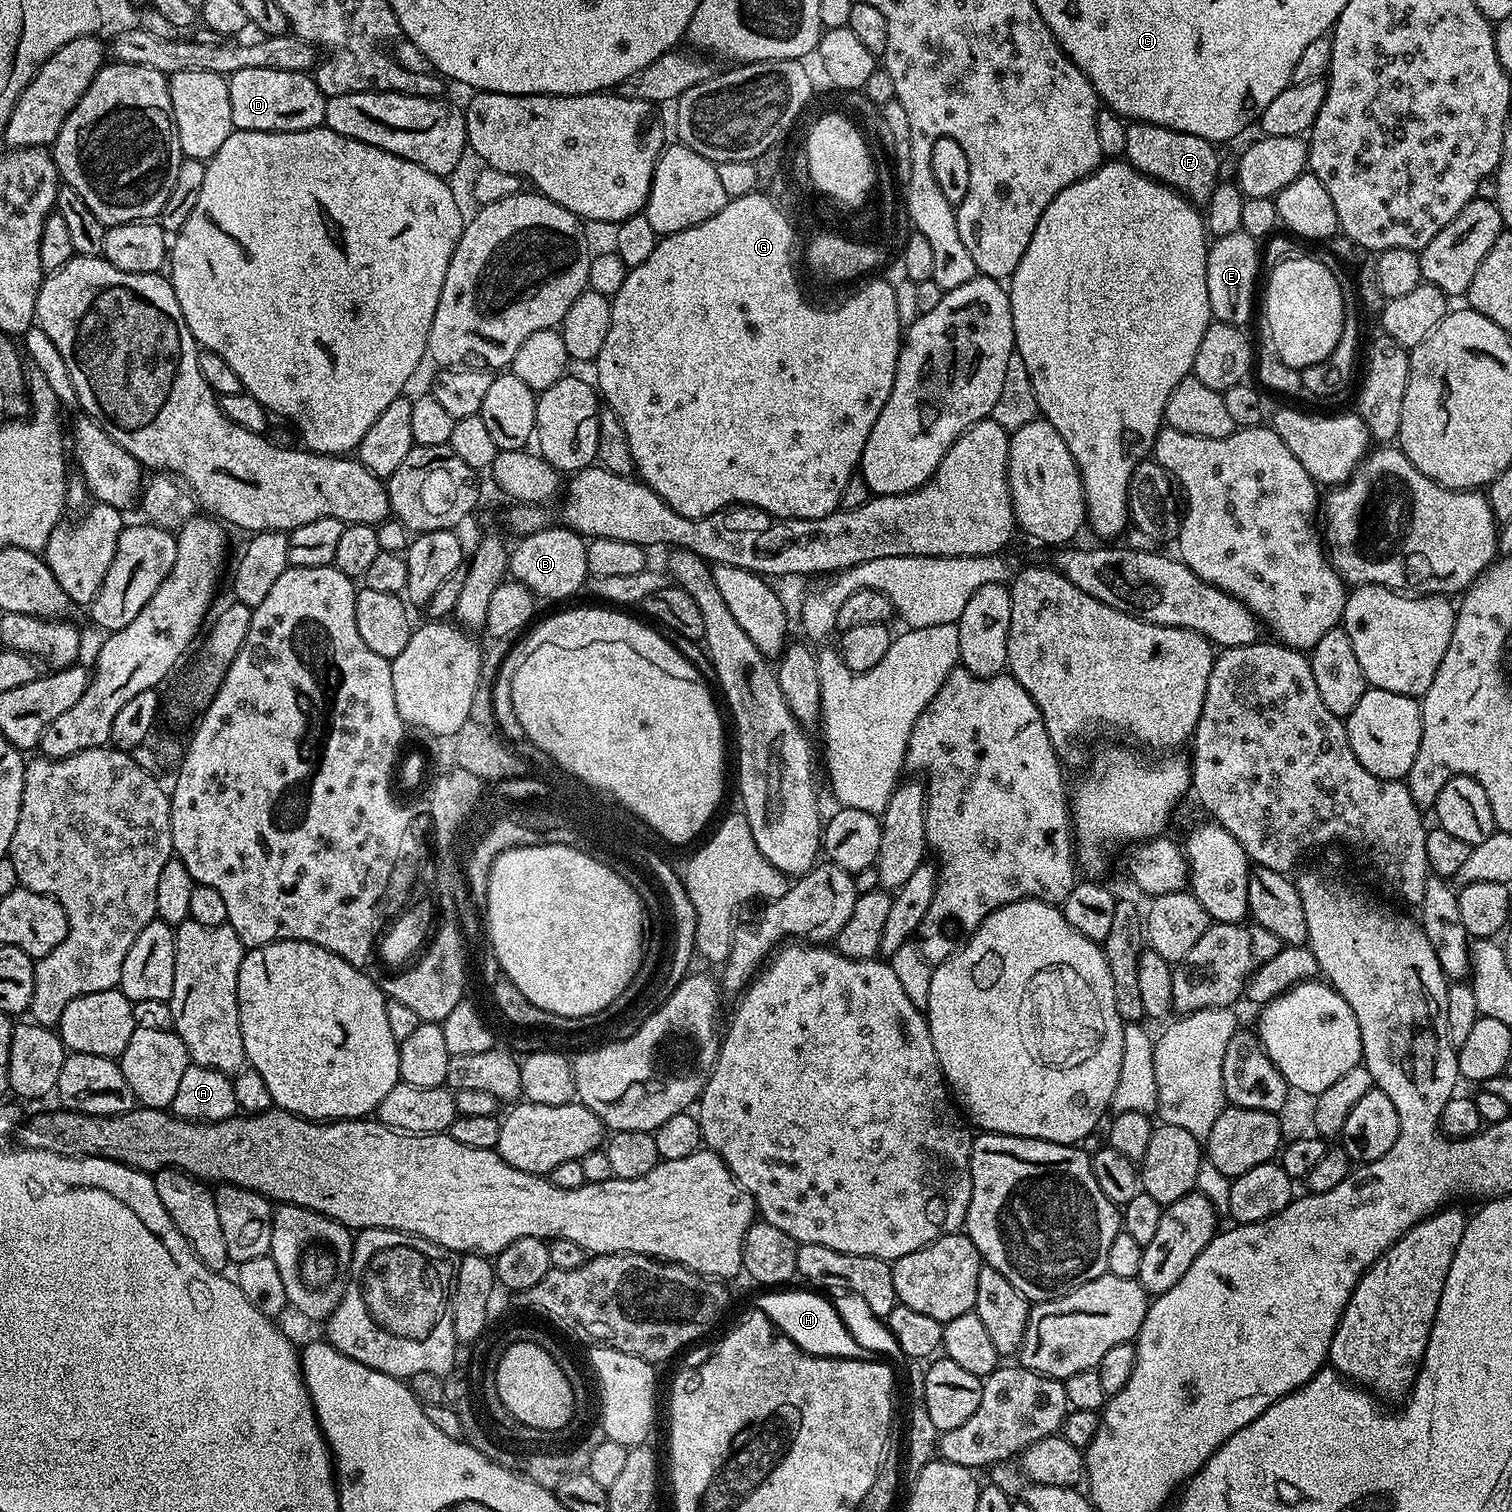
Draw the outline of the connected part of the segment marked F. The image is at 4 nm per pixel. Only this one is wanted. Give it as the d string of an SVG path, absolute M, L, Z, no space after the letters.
M1145 120L1129 123L1125 134L1126 146L1123 155L1128 163L1147 176L1159 180L1161 184L1168 184L1176 191L1183 192L1193 204L1207 204L1210 194L1214 194L1221 179L1220 156L1216 153L1217 145L1213 141Z

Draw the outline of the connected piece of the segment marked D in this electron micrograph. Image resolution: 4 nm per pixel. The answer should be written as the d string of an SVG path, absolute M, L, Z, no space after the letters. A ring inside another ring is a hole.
M247 68L227 77L233 129L242 132L301 132L321 127L326 97L306 72L277 68Z

